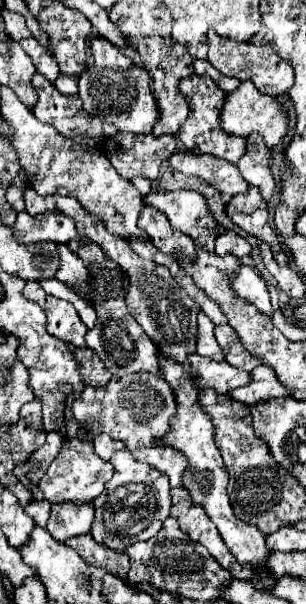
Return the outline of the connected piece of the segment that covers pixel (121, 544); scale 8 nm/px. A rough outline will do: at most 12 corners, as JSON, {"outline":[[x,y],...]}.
{"outline":[[115,451],[91,535],[125,551],[169,517],[169,477]]}

